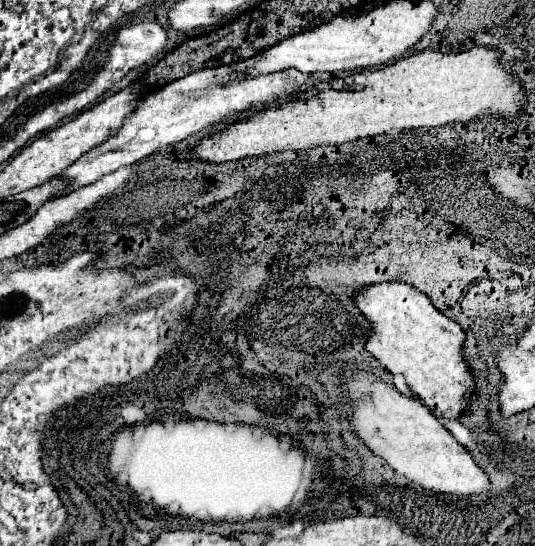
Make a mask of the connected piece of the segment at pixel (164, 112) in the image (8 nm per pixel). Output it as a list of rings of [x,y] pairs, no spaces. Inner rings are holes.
[[[250,58],[238,64],[230,64],[230,66],[206,68],[206,70],[192,72],[180,80],[166,84],[162,92],[156,92],[154,96],[150,96],[150,100],[146,100],[146,104],[142,104],[142,108],[138,108],[138,112],[134,112],[130,120],[126,120],[118,136],[112,136],[110,140],[106,140],[106,144],[100,144],[98,148],[86,152],[86,156],[82,156],[78,164],[72,164],[70,168],[66,168],[66,172],[62,172],[62,176],[70,180],[70,186],[66,192],[88,186],[126,164],[134,164],[154,152],[166,150],[168,144],[176,144],[232,116],[242,116],[250,110],[260,110],[266,104],[280,100],[280,98],[284,100],[292,94],[290,88],[296,90],[312,78],[312,74],[304,74],[296,68],[286,68],[286,70],[264,74],[264,76],[244,76],[244,72],[248,72],[254,64],[256,62]]]

